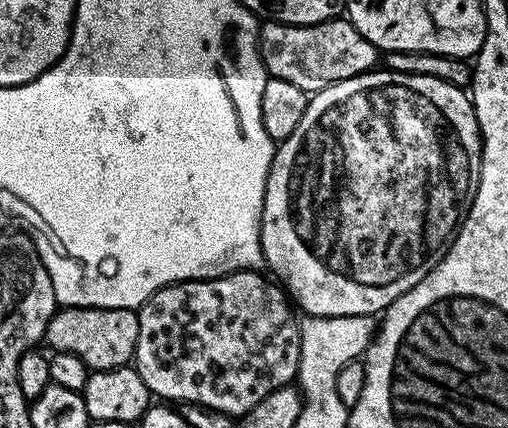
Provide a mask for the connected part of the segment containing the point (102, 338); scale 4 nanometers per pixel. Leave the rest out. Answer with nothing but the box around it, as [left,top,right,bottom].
[44,307,139,371]

